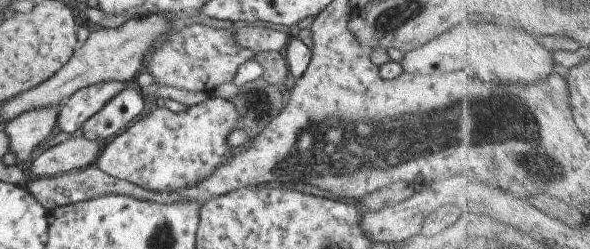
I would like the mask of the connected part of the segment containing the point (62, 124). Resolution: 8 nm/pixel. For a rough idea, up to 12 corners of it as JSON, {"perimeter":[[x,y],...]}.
{"perimeter":[[123,82],[79,89],[59,106],[57,127],[74,135],[124,89]]}

